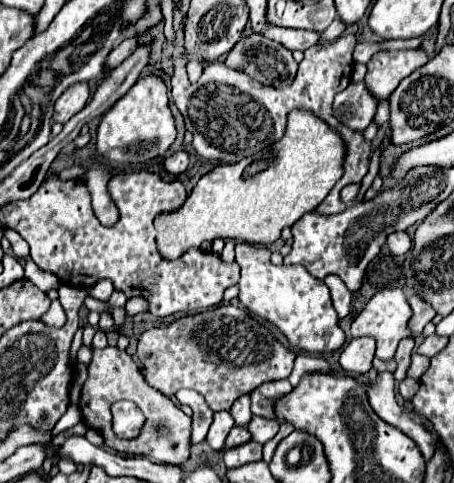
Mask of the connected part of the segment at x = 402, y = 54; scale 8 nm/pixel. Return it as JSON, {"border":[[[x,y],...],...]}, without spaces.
{"border":[[[422,50],[376,52],[368,62],[364,82],[366,86],[370,86],[370,90],[374,90],[374,98],[382,102],[396,90],[402,78],[406,78],[410,72],[418,70],[426,62],[428,56]]]}

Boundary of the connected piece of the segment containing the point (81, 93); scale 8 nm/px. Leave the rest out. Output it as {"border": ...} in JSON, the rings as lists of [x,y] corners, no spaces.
{"border":[[[80,82],[64,90],[64,94],[54,104],[54,122],[60,122],[60,124],[68,122],[74,114],[78,114],[84,108],[88,98],[90,98],[90,92],[86,82]]]}

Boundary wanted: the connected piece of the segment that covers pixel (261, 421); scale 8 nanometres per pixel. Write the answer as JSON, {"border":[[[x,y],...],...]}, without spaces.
{"border":[[[254,416],[248,424],[248,430],[252,434],[252,440],[254,442],[260,442],[260,444],[266,444],[270,438],[276,436],[278,432],[278,422],[276,420],[266,420],[262,416]]]}

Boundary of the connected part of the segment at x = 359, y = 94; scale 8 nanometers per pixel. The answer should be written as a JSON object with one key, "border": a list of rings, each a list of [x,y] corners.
{"border":[[[358,82],[350,84],[344,92],[340,92],[334,98],[332,110],[344,126],[348,126],[354,132],[364,132],[376,114],[376,106],[378,102],[366,90],[364,82]]]}

